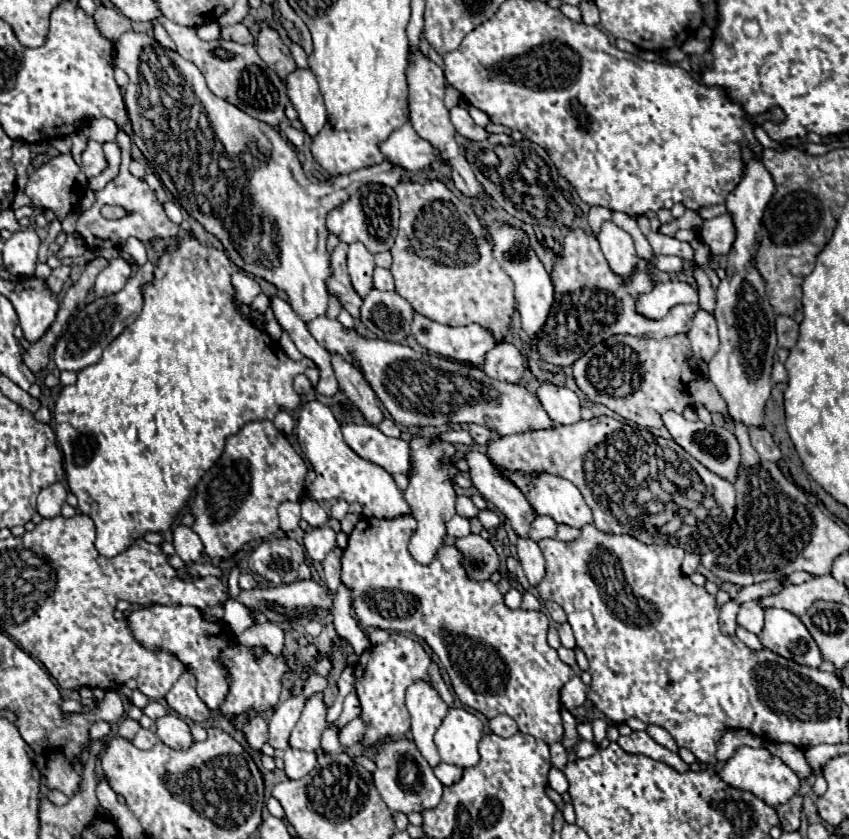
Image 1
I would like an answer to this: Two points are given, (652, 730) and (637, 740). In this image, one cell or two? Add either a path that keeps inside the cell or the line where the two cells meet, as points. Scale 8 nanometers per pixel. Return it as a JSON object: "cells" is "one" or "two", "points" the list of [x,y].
{"cells":"two","points":[[646,730],[646,733],[656,743],[667,747],[669,750],[673,749]]}

